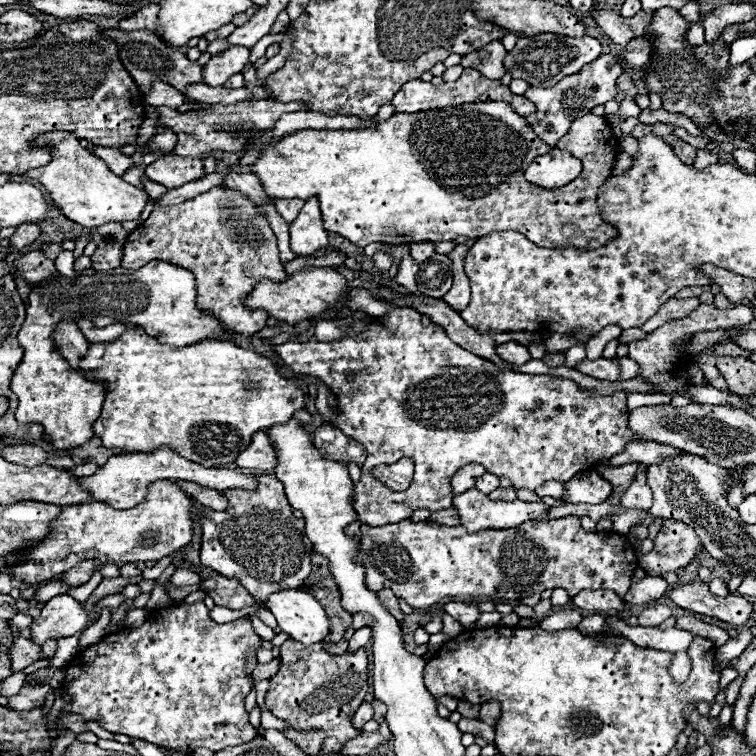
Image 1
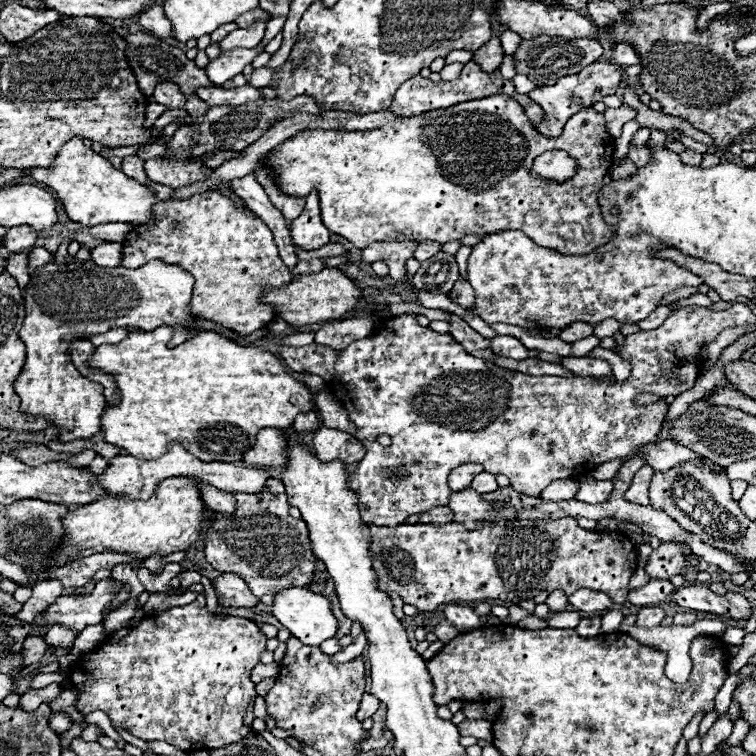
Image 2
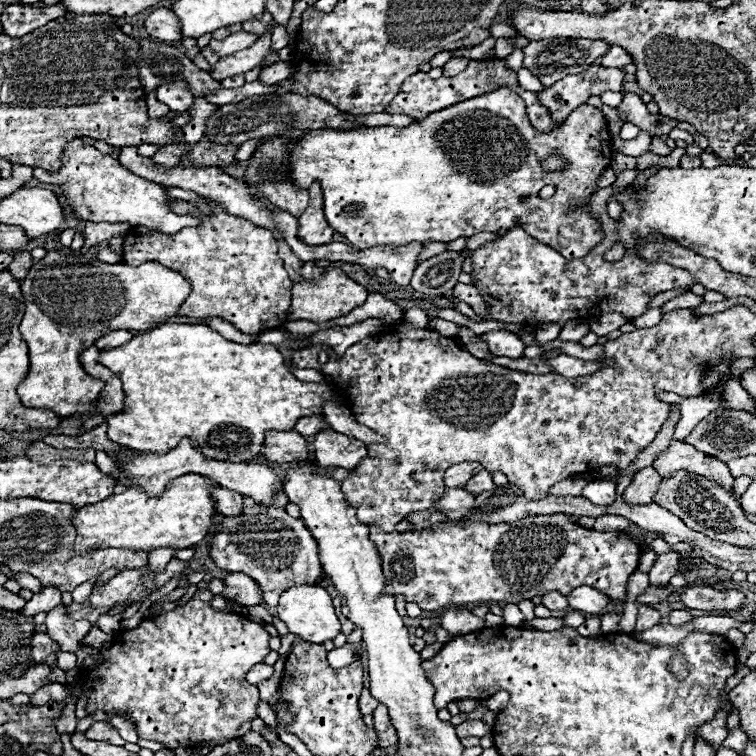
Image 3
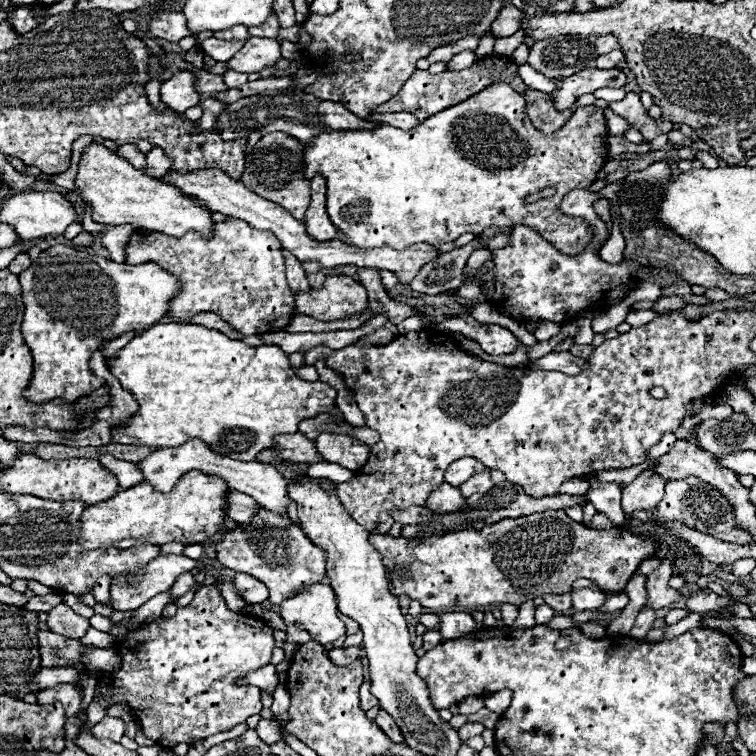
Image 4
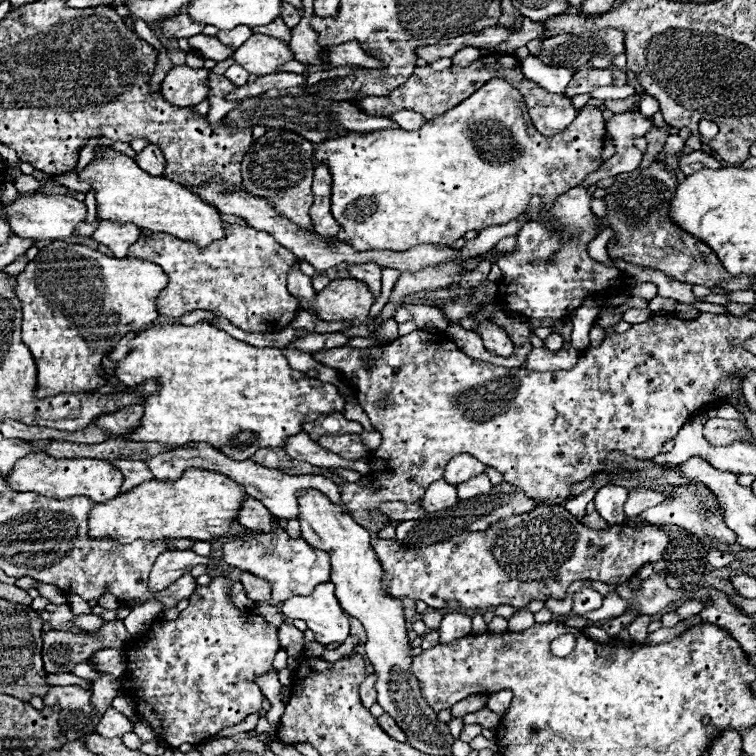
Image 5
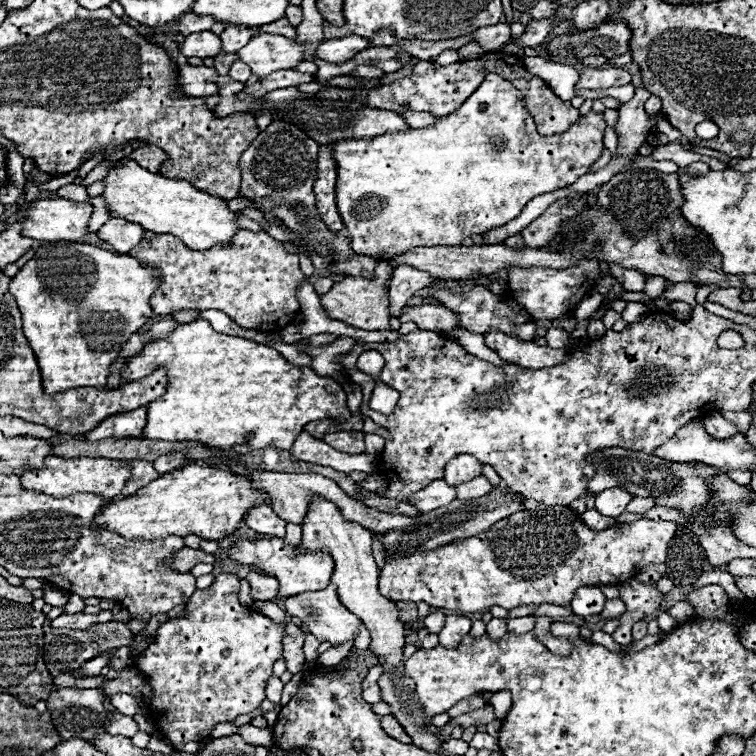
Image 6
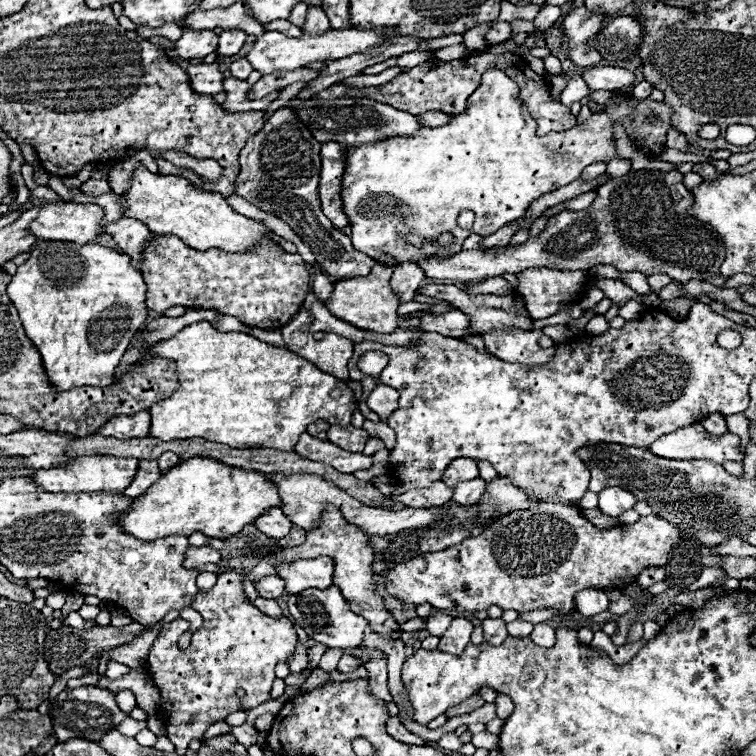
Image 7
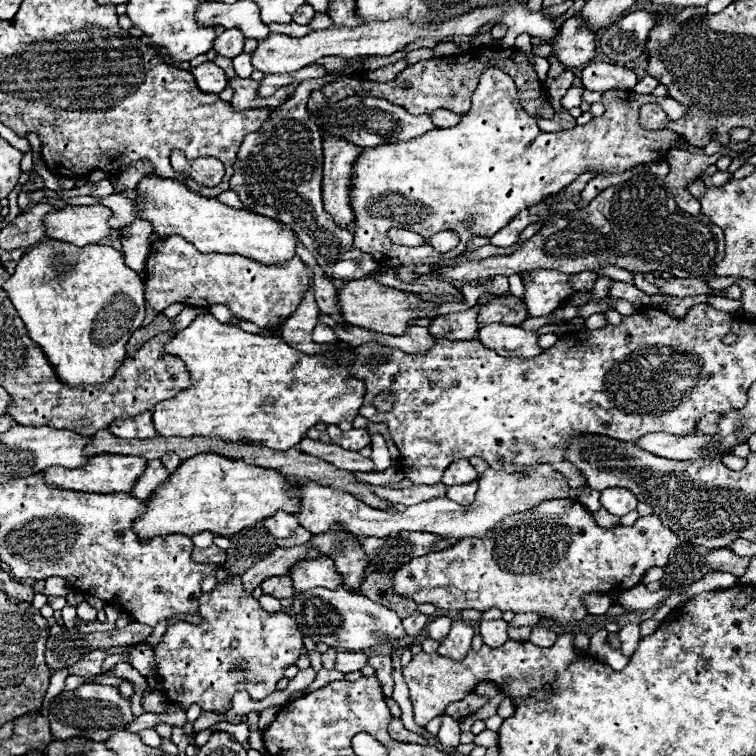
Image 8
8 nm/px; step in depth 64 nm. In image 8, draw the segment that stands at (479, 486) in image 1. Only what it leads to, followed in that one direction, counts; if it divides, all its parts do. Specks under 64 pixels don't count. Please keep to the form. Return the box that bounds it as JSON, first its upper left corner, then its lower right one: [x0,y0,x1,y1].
[446,482,478,506]

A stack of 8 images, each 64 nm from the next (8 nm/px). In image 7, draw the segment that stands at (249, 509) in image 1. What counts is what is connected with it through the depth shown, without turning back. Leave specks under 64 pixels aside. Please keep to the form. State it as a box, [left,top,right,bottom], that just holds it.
[278,556,334,594]

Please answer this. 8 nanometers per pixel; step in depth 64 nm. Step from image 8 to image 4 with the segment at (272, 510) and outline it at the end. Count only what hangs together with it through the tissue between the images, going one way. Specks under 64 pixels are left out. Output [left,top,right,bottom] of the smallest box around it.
[80,470,232,550]

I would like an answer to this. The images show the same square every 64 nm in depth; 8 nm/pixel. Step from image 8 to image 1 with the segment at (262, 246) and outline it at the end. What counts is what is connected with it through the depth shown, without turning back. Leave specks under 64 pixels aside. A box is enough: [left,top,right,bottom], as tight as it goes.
[26,132,150,228]

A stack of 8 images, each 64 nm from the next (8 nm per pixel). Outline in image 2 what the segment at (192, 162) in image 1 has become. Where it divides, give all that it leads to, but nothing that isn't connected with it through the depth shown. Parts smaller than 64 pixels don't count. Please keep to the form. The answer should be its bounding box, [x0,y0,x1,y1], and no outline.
[144,158,212,188]

